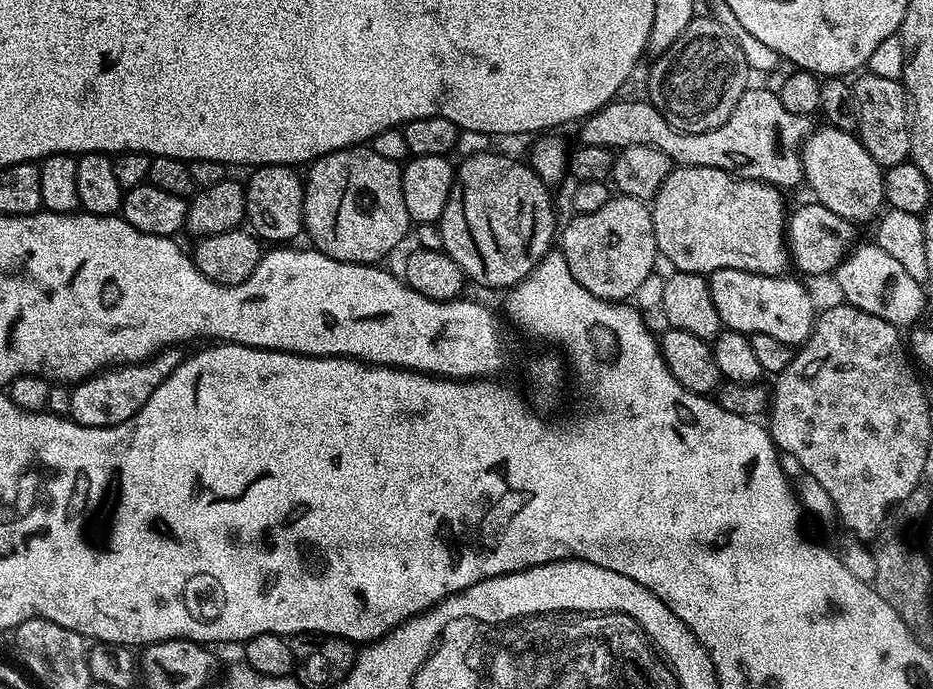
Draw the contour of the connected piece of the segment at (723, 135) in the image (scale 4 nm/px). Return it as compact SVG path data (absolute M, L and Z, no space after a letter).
M750 86L744 91L742 98L738 98L730 118L726 118L726 122L722 122L722 126L718 126L714 130L680 132L676 128L672 128L670 122L666 122L664 115L647 99L623 100L623 98L617 98L604 108L599 108L579 125L581 128L578 140L580 144L593 144L613 150L630 146L654 146L658 150L662 150L662 154L669 156L673 165L676 166L721 168L723 172L731 172L733 176L741 180L760 180L764 184L774 185L775 188L789 190L788 188L796 188L799 184L805 183L804 163L800 153L808 135L814 130L812 123L813 121L809 117L790 114L790 110L786 110L786 106L782 106L779 95L773 89L771 92L768 88Z

